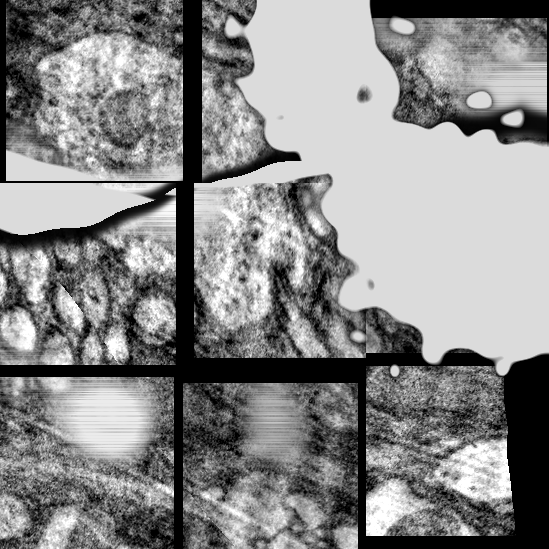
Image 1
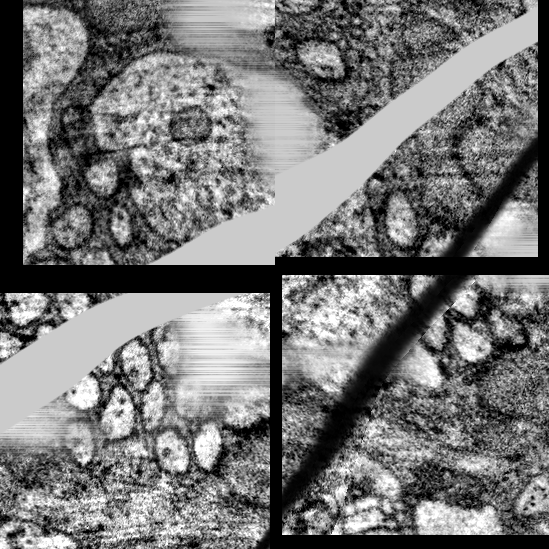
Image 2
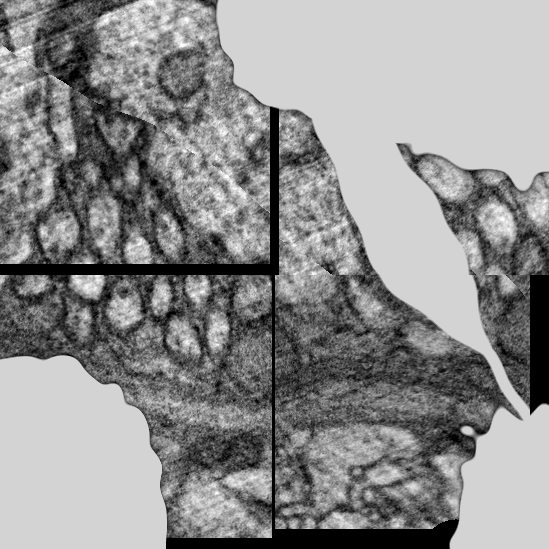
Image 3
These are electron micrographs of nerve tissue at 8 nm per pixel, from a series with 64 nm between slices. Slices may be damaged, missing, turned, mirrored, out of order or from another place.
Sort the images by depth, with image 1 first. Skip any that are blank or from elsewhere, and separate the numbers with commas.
1, 3, 2

